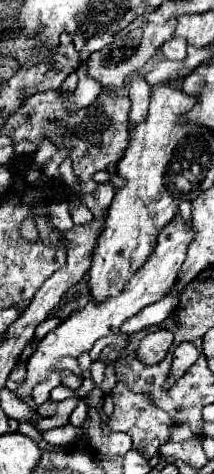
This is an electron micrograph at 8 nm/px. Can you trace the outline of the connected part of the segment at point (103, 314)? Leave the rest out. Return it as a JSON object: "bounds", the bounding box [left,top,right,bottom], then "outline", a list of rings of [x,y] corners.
{"bounds":[16,216,194,402],"outline":[[[176,216],[174,220],[170,220],[170,224],[166,224],[160,234],[158,234],[158,246],[156,252],[150,256],[150,260],[134,274],[134,278],[126,284],[126,288],[114,296],[108,298],[106,302],[98,304],[94,300],[88,302],[86,308],[82,308],[80,312],[72,314],[68,320],[64,320],[56,330],[52,330],[50,334],[46,334],[46,338],[40,342],[38,350],[32,354],[32,358],[28,360],[28,378],[26,382],[20,384],[20,390],[16,392],[24,402],[28,402],[32,388],[40,382],[46,380],[52,372],[52,366],[56,362],[60,362],[64,356],[74,356],[78,358],[82,352],[90,352],[94,342],[102,336],[110,336],[110,334],[118,334],[120,326],[124,320],[132,318],[134,314],[138,314],[144,306],[154,304],[158,300],[162,300],[168,290],[172,288],[172,284],[176,282],[176,276],[180,272],[180,266],[186,258],[186,250],[190,246],[190,242],[194,240],[194,228],[188,224],[182,216]]]}

